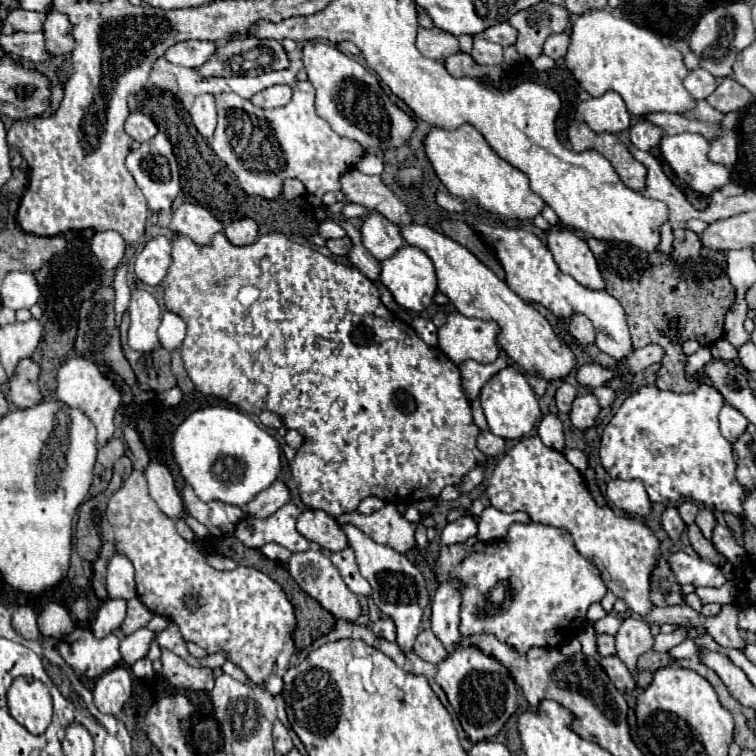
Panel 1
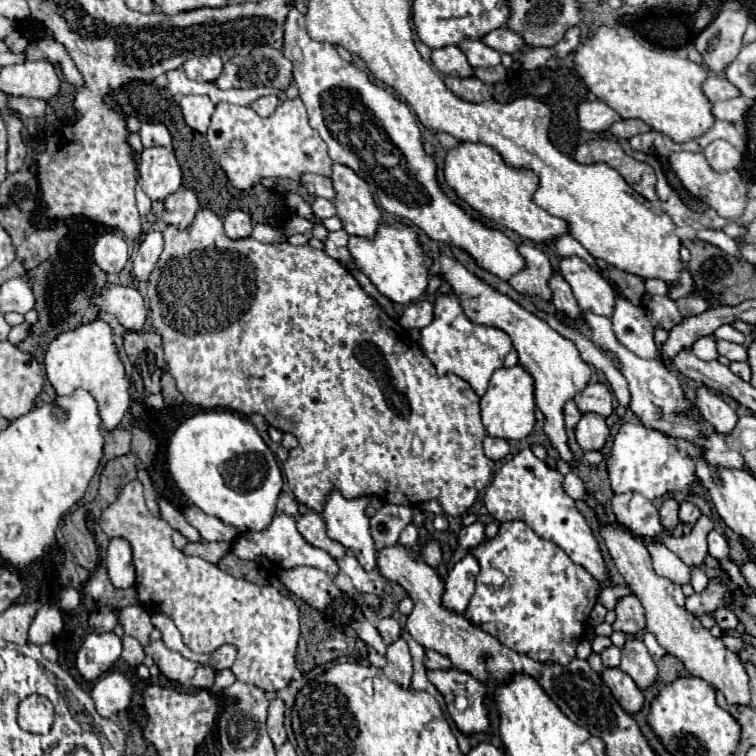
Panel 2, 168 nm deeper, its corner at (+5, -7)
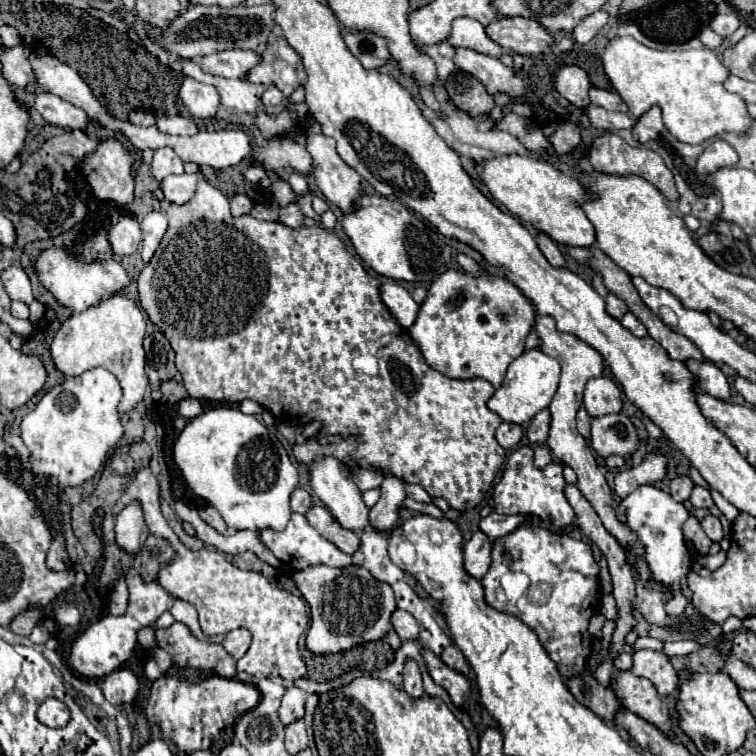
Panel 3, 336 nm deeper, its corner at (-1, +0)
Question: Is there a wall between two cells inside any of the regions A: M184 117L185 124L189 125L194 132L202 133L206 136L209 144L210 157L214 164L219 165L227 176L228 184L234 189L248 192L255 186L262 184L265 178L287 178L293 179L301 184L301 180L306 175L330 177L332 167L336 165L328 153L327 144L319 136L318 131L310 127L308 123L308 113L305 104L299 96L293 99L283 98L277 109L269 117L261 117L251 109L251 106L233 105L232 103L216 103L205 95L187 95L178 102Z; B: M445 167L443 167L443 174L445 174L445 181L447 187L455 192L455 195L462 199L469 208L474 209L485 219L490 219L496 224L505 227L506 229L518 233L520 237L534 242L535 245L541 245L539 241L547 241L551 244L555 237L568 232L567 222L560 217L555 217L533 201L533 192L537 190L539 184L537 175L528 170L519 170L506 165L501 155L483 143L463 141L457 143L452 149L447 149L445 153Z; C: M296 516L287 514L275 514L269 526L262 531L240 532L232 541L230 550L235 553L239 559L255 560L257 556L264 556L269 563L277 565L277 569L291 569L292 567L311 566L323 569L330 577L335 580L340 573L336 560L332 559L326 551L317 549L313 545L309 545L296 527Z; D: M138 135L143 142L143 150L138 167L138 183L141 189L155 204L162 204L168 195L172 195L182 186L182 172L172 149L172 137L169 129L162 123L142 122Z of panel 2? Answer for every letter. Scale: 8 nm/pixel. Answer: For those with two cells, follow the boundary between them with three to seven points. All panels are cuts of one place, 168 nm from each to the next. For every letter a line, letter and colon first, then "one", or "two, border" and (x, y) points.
A: two, border (215, 104), (210, 119), (206, 134)
B: one
C: one
D: two, border (144, 148), (161, 145), (171, 149)

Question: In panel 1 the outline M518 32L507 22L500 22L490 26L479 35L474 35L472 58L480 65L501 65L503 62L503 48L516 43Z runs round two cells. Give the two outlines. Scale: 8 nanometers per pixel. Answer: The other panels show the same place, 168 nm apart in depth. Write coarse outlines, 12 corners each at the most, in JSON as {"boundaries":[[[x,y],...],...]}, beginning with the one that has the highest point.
{"boundaries":[[[509,21],[482,31],[485,40],[503,48],[516,43],[518,32]],[[474,35],[472,58],[480,65],[501,65],[503,47]]]}

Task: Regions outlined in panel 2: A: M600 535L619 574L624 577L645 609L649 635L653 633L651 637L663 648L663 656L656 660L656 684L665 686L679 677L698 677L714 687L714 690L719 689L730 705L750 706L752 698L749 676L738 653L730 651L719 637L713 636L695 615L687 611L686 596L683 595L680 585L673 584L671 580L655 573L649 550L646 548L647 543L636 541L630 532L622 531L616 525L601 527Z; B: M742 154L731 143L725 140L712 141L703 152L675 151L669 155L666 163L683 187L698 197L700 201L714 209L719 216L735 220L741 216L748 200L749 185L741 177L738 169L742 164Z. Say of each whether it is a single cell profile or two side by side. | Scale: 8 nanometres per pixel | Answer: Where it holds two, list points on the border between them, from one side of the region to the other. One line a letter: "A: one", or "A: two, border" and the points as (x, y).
A: two, border (664, 653), (672, 654), (682, 663), (690, 675)
B: two, border (703, 152), (702, 154), (708, 164), (718, 172), (730, 168), (737, 169)

